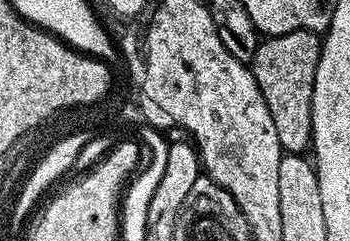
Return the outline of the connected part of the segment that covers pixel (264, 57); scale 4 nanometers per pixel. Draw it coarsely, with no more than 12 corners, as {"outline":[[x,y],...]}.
{"outline":[[316,32],[264,38],[251,72],[284,152],[311,147]]}

